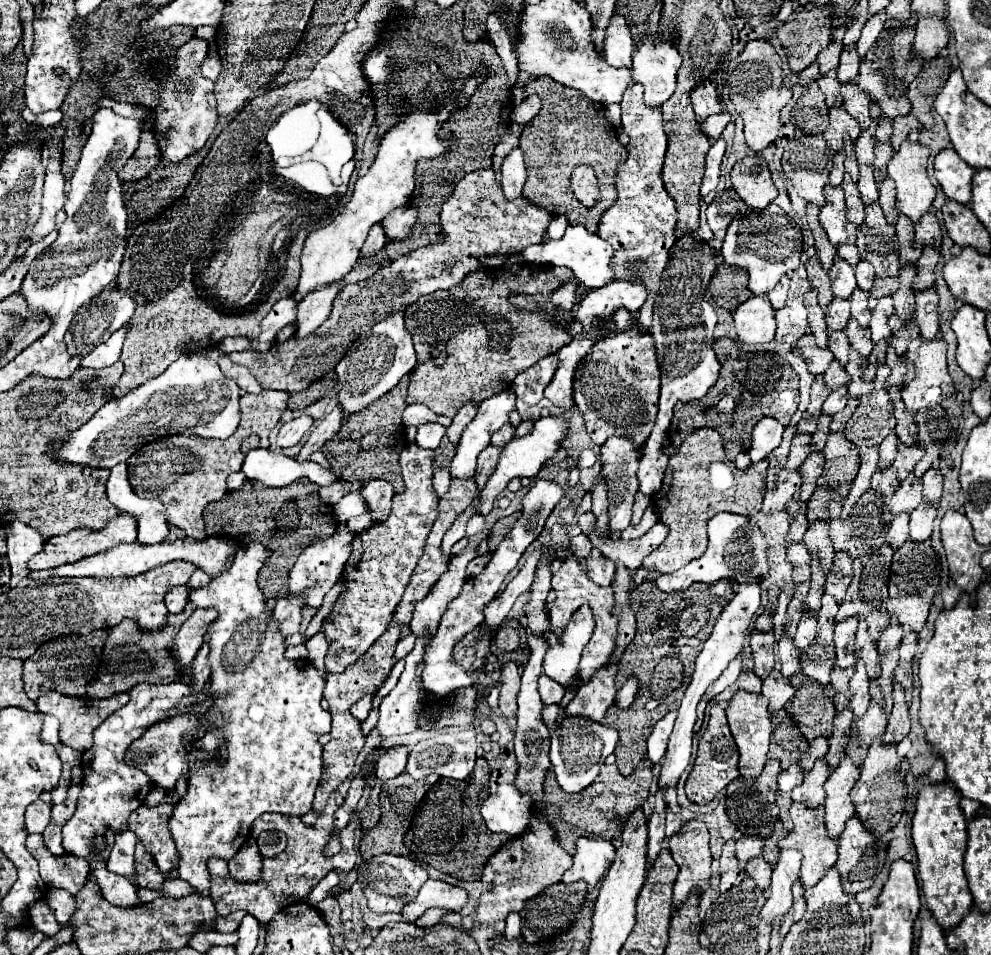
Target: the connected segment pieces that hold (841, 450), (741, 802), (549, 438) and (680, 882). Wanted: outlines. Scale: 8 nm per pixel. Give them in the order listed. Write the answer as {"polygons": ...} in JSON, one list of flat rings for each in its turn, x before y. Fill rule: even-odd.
{"polygons":[[[830,433,824,447,824,455,826,455,826,469,818,479,818,485,838,489,842,485,852,483,856,471,860,469,858,447,848,443,848,439,842,433]],[[772,759,766,763,762,775,758,779,734,779,726,789,726,811,730,821,740,829,740,833,756,835,760,839,768,839,774,831,774,823,778,819,778,805,776,805,776,777,780,773,780,761]],[[550,415,550,417,540,417,540,419,534,423,534,429,532,429,528,435,524,435,524,437,514,437,514,439,502,449,500,459,498,459,498,465,496,465,492,477,488,479,486,487,482,489,482,493,480,493,480,503,478,503,478,507,476,507,476,513,478,513,478,515,488,515,488,513,494,509,494,503,496,503,496,499,500,497,500,493,504,491,506,485,509,491,517,492,522,487,522,477,536,479,538,473,540,473,540,469,542,469,542,465,544,465,550,457,554,457,554,455,558,453,558,449,562,447,562,441,566,439,568,431,570,431,570,425,568,425,566,419,562,419,562,417,552,417,552,415]],[[692,819,670,839,670,853,680,867,674,883,674,905,684,903,692,889,704,891,710,879,710,833,706,823]]]}

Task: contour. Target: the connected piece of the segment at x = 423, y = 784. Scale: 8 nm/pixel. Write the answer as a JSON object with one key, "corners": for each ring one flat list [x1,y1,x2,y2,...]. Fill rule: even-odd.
{"corners":[[402,773,396,779,390,779,390,781,382,783,382,791,380,791,380,821,376,823,376,827,366,829,362,833,362,839,360,839,360,855,362,855,362,859,370,859,370,857,376,857,376,855,382,855,382,853,410,855,410,851,404,845,404,835,410,829,412,813,420,805,420,801,426,795,426,791,438,779,440,779,438,775,430,775,424,781,414,781,410,775]]}

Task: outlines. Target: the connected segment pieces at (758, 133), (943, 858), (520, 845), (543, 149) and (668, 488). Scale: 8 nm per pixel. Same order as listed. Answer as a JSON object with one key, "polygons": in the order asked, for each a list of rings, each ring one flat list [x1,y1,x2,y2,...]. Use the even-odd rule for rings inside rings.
{"polygons":[[[764,39,748,41,744,51,738,57,730,59,726,71,726,85,730,103,734,105,736,113,744,119,746,143,750,149,760,153,778,137,780,111,792,97,792,91,782,83,782,59,772,47,772,43]],[[928,783,918,795,912,821,912,839,918,853,918,875,922,879,926,905,944,931,956,927,956,923,972,909,972,893,964,875,964,851,968,841,966,819,958,803,960,795,948,783]],[[532,813,528,833,512,839,508,847,504,845,486,863,482,871,482,897,476,911,476,919,486,927,504,929,504,919,512,909,520,911,528,899,542,893,548,885,560,883,564,871,570,867,572,857,560,847,550,825,542,821,536,813]],[[538,77,538,79,530,81,526,85,526,95,532,95,532,93,540,95,542,111,532,121,532,127,528,127,520,137,520,149,524,151,524,161,526,161,526,169,528,169,528,179,524,183,524,193,522,195,528,201,546,209,550,215,566,215,572,225,584,225,588,231,596,233,602,213,616,201,616,171,618,171,618,165,624,161,624,155,628,155,626,147,622,147,616,141,616,129,606,121,606,105,592,103,586,95,580,95,580,91,564,87,564,85,560,85,560,83,556,83,554,79,548,79,548,77],[582,163,590,165,594,169,594,173,598,177,598,185,600,185,602,201,598,201,596,207,592,207,592,209,578,203,576,195,570,189,572,169,576,165,582,165]],[[710,427,690,433,678,453,672,445,666,445,666,453,670,455,670,465,666,469,662,489,652,499,660,519,670,527,670,533,664,543,644,559,644,567,658,573,672,573,704,553,708,543,706,523,716,513,728,511,746,517,756,515,762,507,768,473,768,459,752,463,744,471,736,469,736,465,724,455,720,433]]]}

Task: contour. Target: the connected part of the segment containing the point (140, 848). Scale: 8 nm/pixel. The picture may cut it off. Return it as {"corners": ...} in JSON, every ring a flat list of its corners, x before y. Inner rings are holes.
{"corners":[[138,841,136,845,136,885,148,889,160,889,164,883,164,875,156,869,156,863,146,853,144,845]]}

